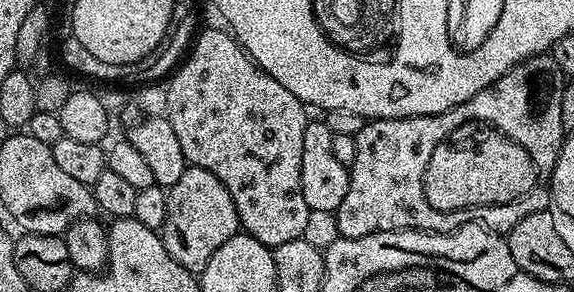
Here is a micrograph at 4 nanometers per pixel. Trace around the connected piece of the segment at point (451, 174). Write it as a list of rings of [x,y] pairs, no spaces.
[[[470,123],[451,131],[449,138],[439,143],[439,147],[435,147],[435,155],[431,155],[431,163],[427,163],[427,171],[423,175],[423,191],[427,203],[431,203],[431,207],[435,207],[438,214],[445,215],[455,212],[456,209],[476,210],[482,205],[509,205],[532,193],[538,184],[537,180],[539,174],[533,156],[525,150],[524,145],[513,141],[492,125]]]

